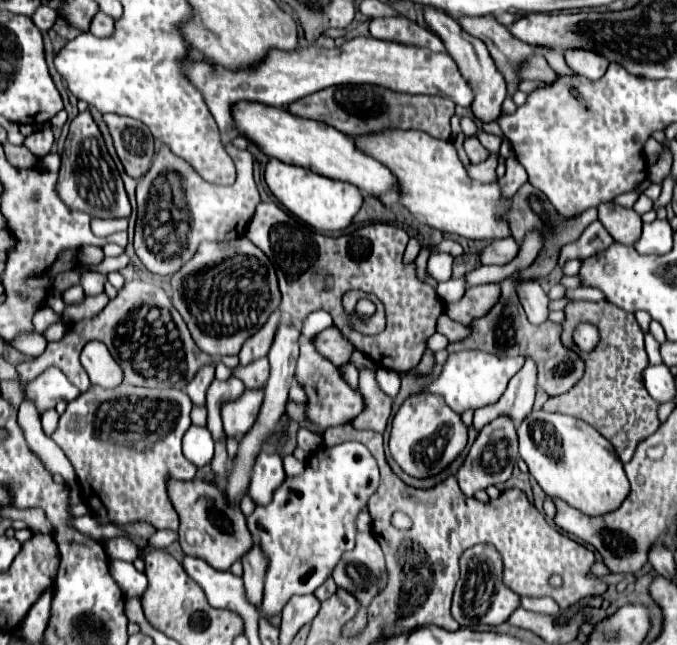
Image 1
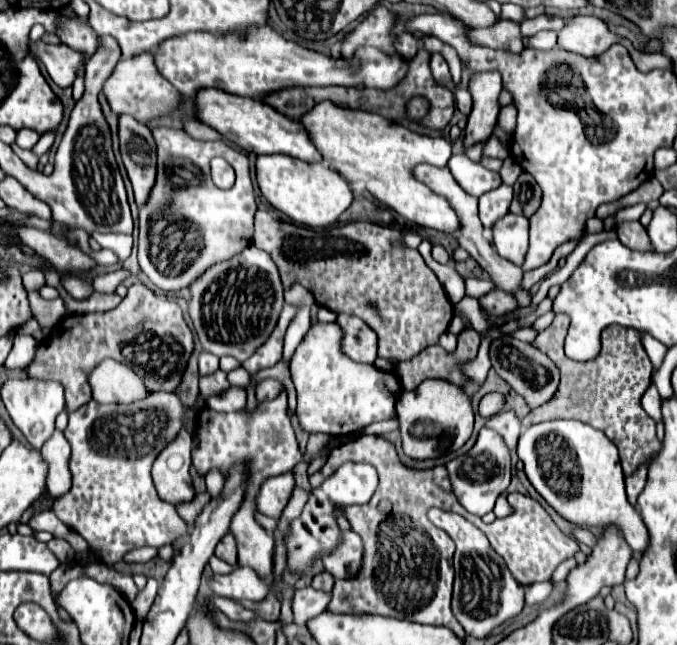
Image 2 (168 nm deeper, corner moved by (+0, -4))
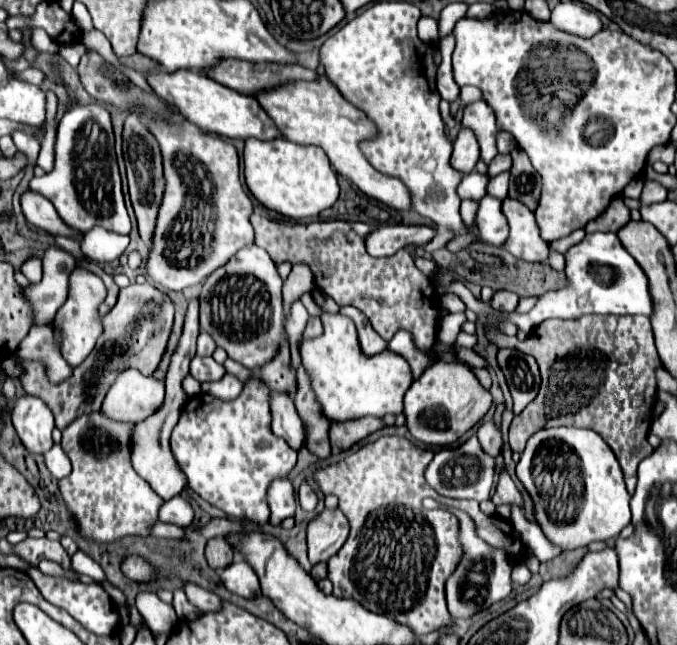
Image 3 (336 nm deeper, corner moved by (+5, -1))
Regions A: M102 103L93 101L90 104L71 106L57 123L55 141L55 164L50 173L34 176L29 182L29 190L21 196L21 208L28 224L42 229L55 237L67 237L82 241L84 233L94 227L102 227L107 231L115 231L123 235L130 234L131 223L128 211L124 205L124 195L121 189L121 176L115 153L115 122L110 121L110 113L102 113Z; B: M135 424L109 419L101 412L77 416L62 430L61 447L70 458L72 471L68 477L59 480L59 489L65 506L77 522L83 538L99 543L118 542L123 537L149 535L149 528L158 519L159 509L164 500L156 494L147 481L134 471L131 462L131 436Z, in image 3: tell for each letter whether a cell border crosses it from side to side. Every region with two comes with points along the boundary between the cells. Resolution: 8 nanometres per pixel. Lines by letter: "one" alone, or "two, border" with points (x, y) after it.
A: two, border (29, 190), (34, 190), (46, 198), (57, 214), (68, 225), (83, 233)
B: one

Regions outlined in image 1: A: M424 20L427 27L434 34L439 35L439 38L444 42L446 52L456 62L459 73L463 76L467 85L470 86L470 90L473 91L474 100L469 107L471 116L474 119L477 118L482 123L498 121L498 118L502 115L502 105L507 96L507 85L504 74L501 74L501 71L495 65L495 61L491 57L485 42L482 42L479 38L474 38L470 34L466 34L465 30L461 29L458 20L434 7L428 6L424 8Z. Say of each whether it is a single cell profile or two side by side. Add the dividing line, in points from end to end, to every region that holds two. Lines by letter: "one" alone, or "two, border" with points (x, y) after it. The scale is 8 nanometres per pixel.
A: one

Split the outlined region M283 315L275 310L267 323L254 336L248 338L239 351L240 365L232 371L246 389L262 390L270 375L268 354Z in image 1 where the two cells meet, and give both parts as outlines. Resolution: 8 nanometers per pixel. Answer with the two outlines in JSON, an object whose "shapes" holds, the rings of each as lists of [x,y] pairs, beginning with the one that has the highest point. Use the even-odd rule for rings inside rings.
{"shapes":[[[[279,310],[273,311],[267,323],[254,336],[248,338],[239,351],[240,366],[247,366],[258,358],[268,357],[282,317]]],[[[268,357],[258,358],[247,366],[237,366],[232,371],[235,378],[239,378],[246,389],[262,390],[270,375]]]]}

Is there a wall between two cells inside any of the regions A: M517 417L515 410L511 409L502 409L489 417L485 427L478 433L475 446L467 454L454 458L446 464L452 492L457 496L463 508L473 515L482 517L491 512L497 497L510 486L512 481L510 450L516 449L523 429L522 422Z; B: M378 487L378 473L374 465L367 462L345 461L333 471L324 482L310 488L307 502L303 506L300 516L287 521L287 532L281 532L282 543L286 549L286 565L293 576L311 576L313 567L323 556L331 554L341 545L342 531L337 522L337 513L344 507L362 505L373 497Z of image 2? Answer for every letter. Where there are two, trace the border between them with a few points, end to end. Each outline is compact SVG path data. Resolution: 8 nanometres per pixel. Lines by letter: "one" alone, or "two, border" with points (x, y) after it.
A: two, border (485, 427), (494, 429), (510, 449)
B: one

